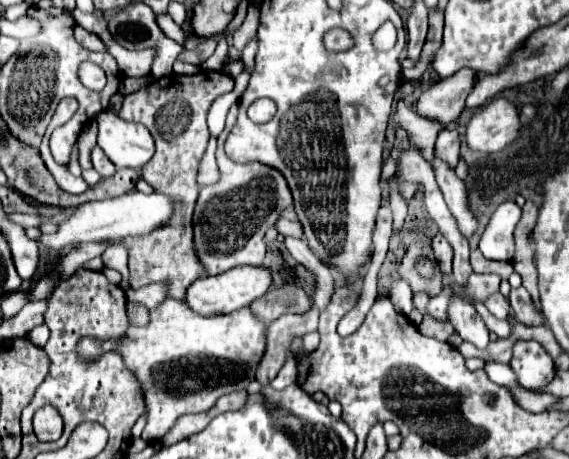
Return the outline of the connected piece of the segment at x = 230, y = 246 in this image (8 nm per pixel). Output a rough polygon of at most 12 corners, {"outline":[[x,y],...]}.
{"outline":[[218,136],[220,180],[200,190],[196,252],[208,274],[262,264],[292,208],[280,170],[238,164]]}

